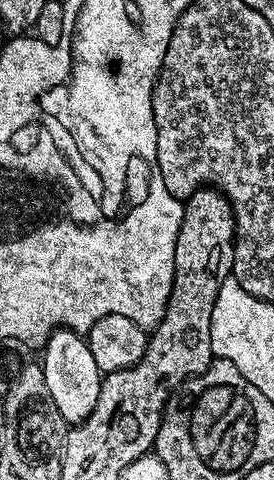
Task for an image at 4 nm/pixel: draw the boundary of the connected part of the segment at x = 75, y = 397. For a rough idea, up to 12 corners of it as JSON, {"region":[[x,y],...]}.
{"region":[[59,327],[43,346],[66,426],[91,415],[103,374],[88,340]]}

